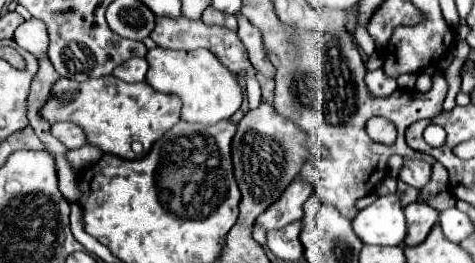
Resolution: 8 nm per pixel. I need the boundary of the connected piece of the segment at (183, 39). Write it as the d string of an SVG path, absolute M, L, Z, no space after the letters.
M159 17L157 25L151 33L151 39L165 49L183 49L183 51L193 51L193 49L209 49L225 67L231 69L231 73L239 79L245 79L247 75L255 75L255 69L247 57L247 49L245 45L239 41L235 31L229 31L225 27L209 27L203 21L191 21L187 17L179 17L179 19L169 19L169 17Z

